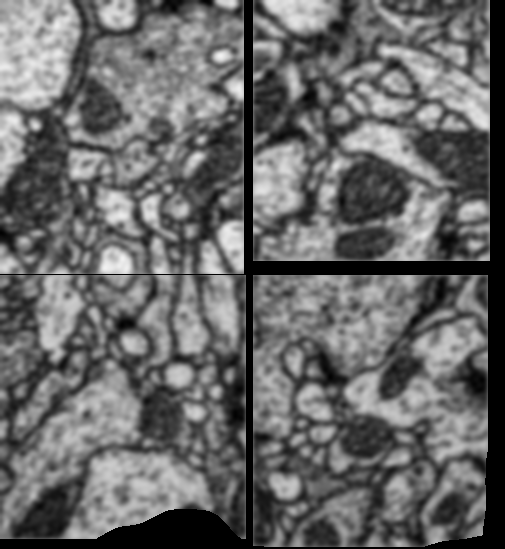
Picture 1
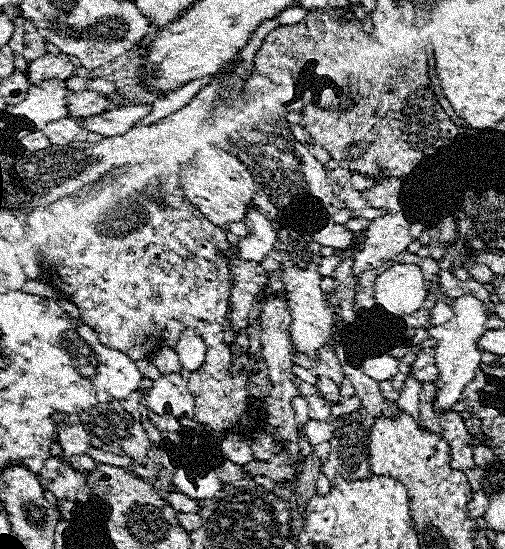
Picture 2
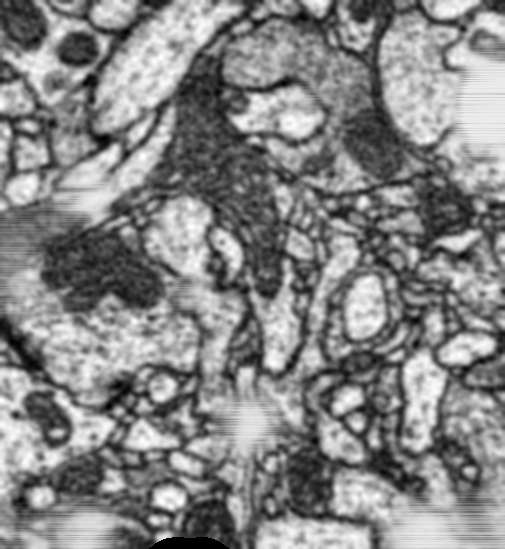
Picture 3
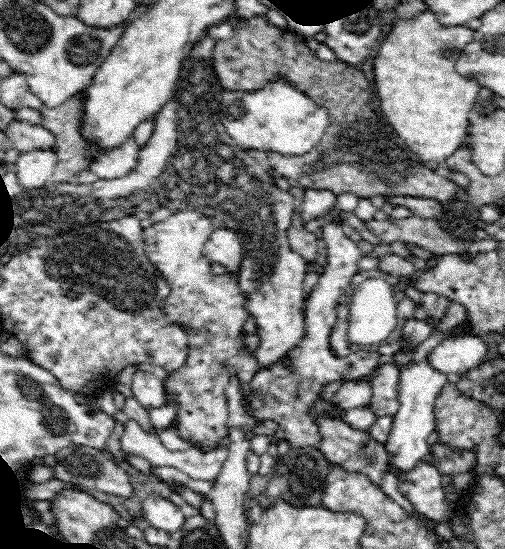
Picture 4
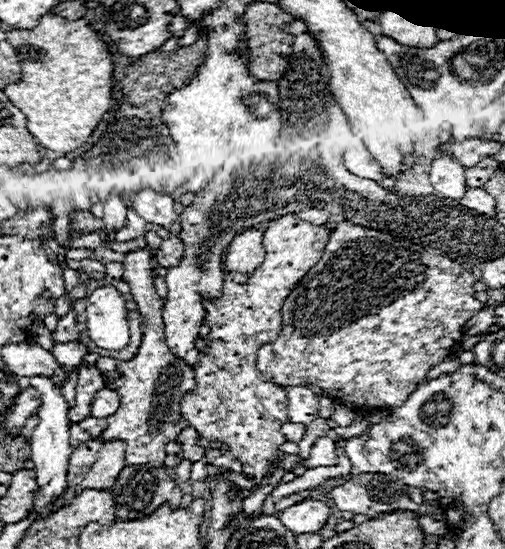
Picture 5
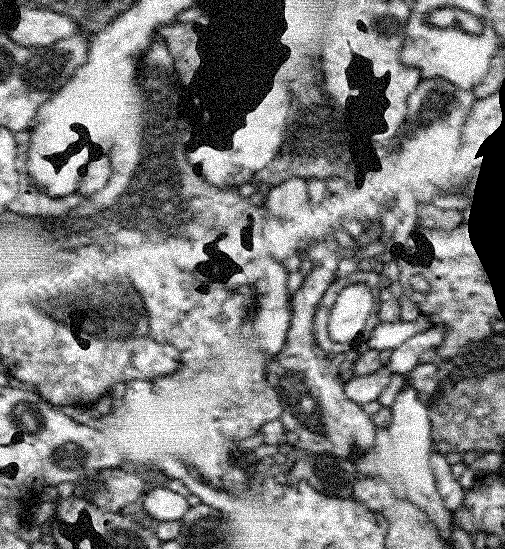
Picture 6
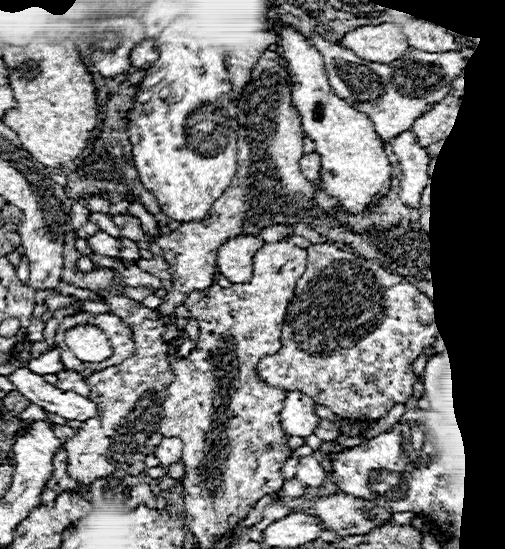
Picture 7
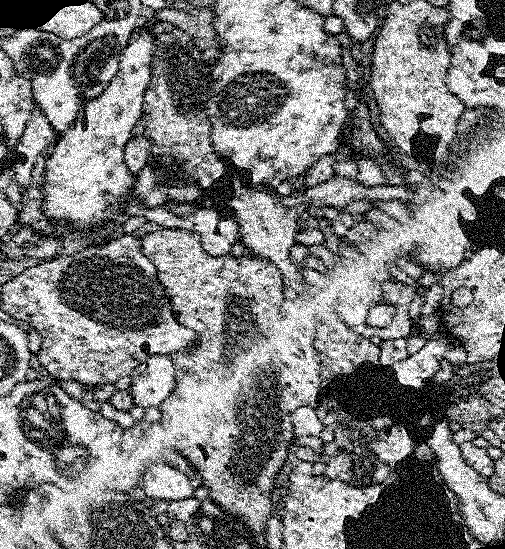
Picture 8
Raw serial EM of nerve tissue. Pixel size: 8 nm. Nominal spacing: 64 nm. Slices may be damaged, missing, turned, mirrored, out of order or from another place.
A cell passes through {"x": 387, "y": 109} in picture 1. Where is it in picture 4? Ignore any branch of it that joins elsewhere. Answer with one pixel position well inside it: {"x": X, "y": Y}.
{"x": 120, "y": 160}

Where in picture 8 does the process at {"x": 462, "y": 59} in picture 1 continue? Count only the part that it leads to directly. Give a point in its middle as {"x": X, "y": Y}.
{"x": 9, "y": 99}

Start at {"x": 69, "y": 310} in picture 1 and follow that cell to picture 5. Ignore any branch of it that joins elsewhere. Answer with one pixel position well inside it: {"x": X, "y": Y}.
{"x": 50, "y": 450}

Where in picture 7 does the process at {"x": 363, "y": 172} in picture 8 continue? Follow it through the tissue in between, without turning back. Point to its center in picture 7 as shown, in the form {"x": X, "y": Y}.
{"x": 99, "y": 204}

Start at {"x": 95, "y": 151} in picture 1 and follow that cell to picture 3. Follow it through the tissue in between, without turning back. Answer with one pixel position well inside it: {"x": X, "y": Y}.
{"x": 403, "y": 195}

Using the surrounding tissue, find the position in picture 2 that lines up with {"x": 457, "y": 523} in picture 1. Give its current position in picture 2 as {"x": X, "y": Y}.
{"x": 17, "y": 522}

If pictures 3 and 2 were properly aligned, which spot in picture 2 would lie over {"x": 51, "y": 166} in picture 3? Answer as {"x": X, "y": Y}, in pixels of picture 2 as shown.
{"x": 92, "y": 111}

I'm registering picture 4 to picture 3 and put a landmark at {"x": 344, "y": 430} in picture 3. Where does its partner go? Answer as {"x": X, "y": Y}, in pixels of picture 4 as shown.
{"x": 341, "y": 427}

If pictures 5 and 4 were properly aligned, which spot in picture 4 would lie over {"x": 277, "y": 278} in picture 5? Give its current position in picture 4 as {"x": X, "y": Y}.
{"x": 180, "y": 267}

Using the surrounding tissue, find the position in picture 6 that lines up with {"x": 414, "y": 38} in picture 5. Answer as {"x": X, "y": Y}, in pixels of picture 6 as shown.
{"x": 41, "y": 40}

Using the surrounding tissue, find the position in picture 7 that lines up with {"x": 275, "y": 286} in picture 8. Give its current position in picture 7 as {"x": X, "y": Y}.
{"x": 190, "y": 307}

